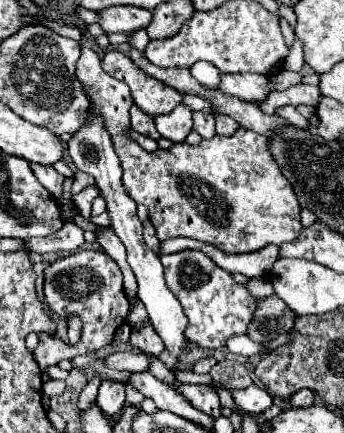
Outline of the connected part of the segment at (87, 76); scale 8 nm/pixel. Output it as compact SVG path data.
M81 46L77 78L91 90L91 98L121 158L123 184L137 204L149 208L149 218L159 240L183 236L215 244L215 248L227 254L239 254L255 252L267 244L291 242L299 236L303 228L299 220L301 206L269 154L263 134L237 128L233 136L215 134L195 146L181 142L169 150L157 148L155 152L147 152L127 134L129 108L133 104L129 88L103 72L99 56L87 46Z

